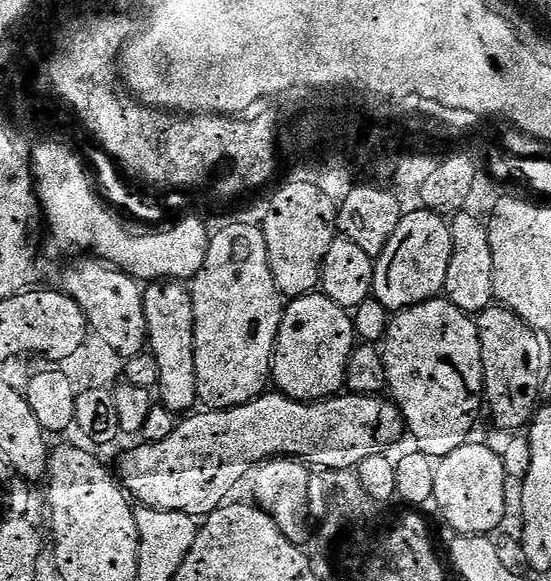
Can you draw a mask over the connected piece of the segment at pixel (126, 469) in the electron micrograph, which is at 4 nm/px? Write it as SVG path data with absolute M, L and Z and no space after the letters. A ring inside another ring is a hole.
M265 391L256 400L233 409L208 409L200 412L204 413L193 412L188 415L193 417L185 416L185 421L181 420L173 433L161 442L137 443L129 453L121 455L118 480L133 502L148 509L184 512L192 518L203 519L229 500L228 492L239 483L240 476L257 463L283 455L297 459L313 457L318 464L325 465L328 471L355 469L362 463L362 459L387 450L387 445L394 444L406 433L404 417L395 401L384 395L351 391L326 397L323 401L310 402L295 401L279 391Z

